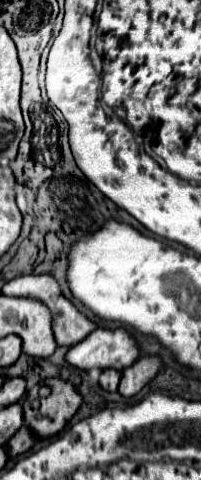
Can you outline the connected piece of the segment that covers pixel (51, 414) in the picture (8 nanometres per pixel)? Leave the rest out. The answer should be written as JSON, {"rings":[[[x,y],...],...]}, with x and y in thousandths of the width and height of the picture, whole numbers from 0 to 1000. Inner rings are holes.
{"rings":[[[259,788],[239,792],[239,800],[259,804],[259,821],[239,829],[199,829],[179,804],[109,833],[119,879],[199,913],[289,904],[408,846],[408,825],[388,821],[358,796],[328,796],[308,788]],[[169,833],[199,833],[199,850],[159,850]]]}

